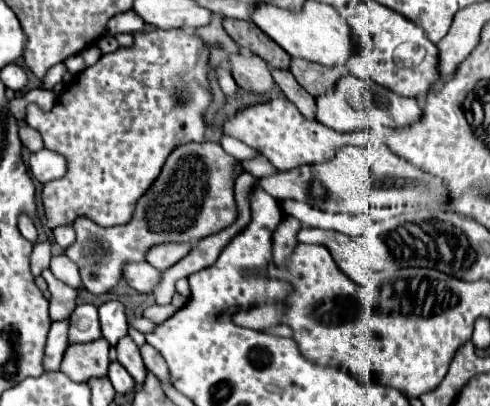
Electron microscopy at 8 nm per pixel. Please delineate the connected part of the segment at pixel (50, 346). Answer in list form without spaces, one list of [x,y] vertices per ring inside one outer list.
[[[68,319],[54,321],[48,333],[48,343],[46,343],[46,357],[44,357],[44,369],[46,371],[58,371],[62,355],[68,347]]]

